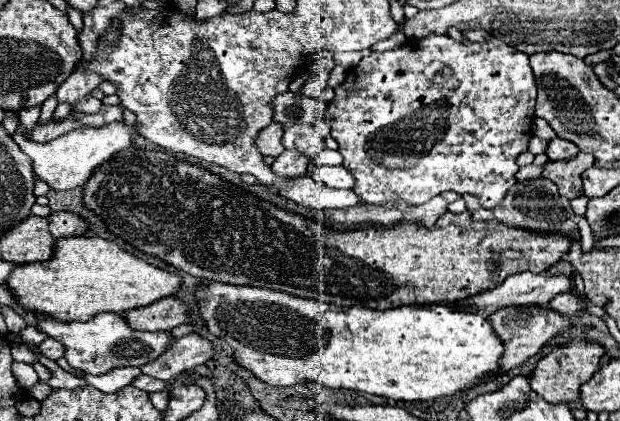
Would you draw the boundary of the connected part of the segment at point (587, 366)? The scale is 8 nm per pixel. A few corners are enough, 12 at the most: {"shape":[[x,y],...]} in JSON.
{"shape":[[557,345],[529,379],[547,403],[575,403],[603,347]]}

